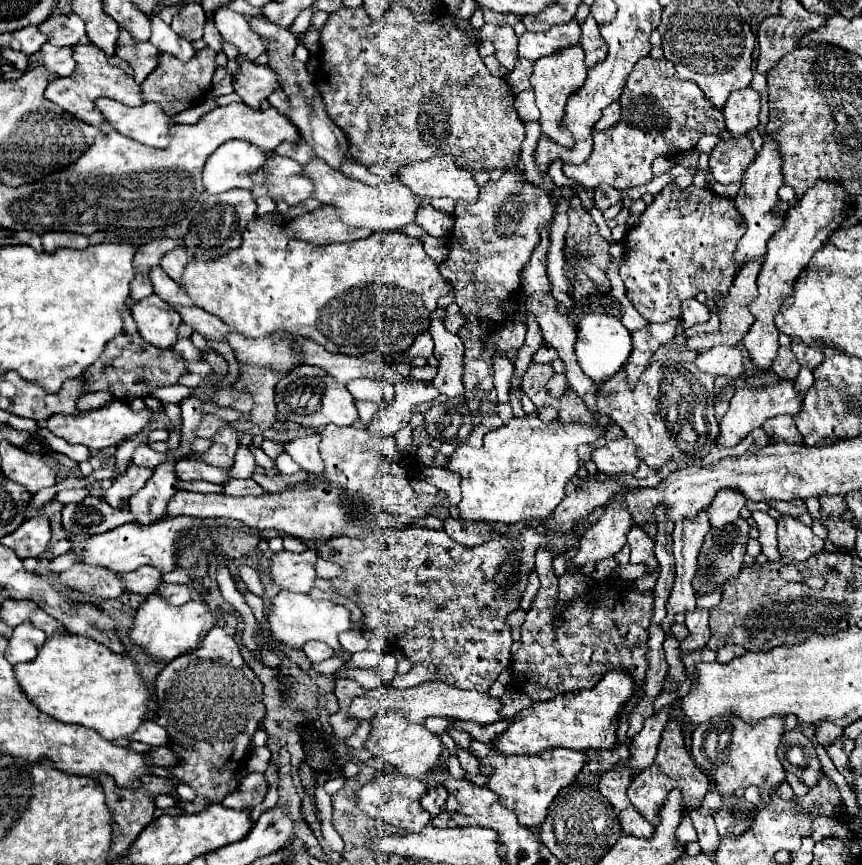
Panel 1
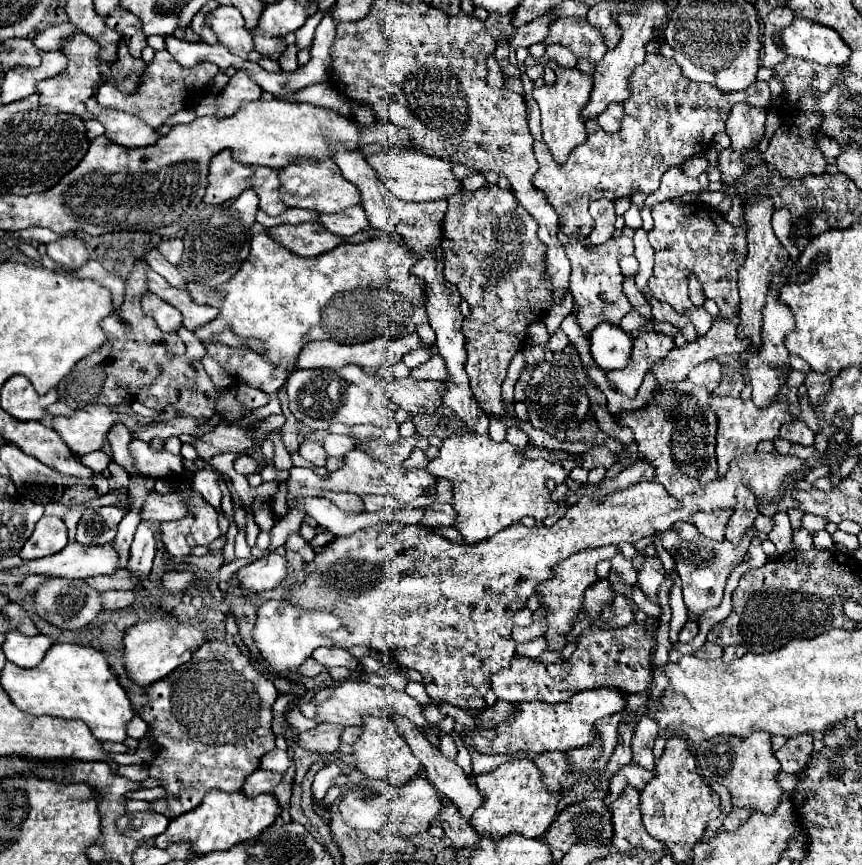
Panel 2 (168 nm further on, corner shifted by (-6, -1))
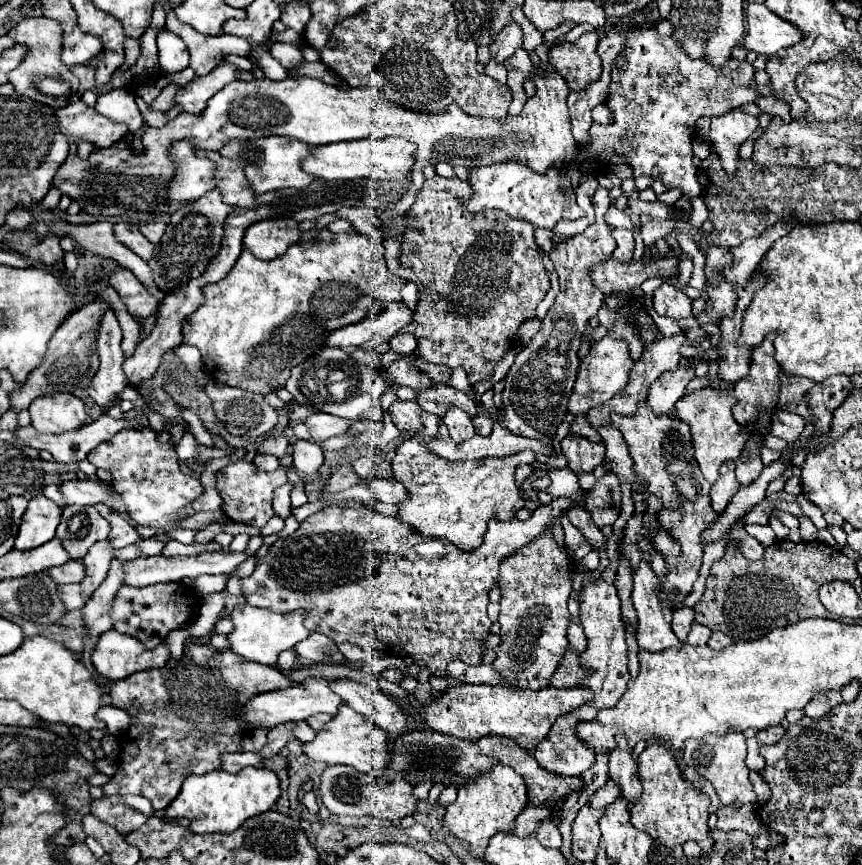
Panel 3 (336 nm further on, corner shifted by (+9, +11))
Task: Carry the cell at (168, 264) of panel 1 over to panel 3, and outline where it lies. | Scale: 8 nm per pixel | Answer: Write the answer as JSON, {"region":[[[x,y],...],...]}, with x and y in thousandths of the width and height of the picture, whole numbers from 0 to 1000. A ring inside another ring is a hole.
{"region":[[[175,255],[175,258],[164,260],[161,265],[164,265],[164,269],[166,269],[175,281],[182,281],[182,279],[189,274],[191,260],[189,260],[189,255]]]}

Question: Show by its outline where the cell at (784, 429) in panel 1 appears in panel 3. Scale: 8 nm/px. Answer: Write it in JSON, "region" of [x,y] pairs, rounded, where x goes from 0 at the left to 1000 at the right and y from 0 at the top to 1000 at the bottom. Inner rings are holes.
{"region":[[[901,475],[894,491],[894,503],[920,512],[925,510],[932,496],[934,496],[934,484],[929,480],[915,477],[915,475]]]}

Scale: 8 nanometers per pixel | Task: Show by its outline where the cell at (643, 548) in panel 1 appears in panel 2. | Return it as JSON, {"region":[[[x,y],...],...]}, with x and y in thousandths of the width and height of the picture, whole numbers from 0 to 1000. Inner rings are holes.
{"region":[[[747,644],[747,651],[740,658],[740,676],[742,676],[742,681],[747,681],[747,686],[756,695],[763,695],[761,686],[768,676],[770,667],[773,667],[773,658],[770,658],[768,649],[763,644]]]}

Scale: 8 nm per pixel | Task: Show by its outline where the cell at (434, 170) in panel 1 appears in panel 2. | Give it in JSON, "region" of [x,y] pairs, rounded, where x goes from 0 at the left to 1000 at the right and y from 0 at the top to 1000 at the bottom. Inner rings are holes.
{"region":[[[450,172],[441,179],[434,179],[427,184],[429,193],[439,200],[439,207],[450,214],[457,228],[466,232],[506,232],[527,228],[529,223],[536,223],[536,207],[527,205],[524,191],[515,184],[492,179],[487,175],[473,175],[473,172]]]}

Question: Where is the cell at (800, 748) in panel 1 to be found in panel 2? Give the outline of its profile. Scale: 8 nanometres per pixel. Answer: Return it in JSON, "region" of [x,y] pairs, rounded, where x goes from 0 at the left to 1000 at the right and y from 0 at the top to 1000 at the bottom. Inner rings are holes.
{"region":[[[930,847],[928,852],[919,852],[900,868],[900,875],[912,894],[930,894],[935,882],[944,868],[944,854],[940,847]]]}

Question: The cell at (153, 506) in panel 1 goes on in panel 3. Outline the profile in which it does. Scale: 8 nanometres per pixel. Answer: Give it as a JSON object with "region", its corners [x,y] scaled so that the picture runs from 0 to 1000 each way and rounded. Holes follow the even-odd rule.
{"region":[[[131,646],[124,669],[117,674],[117,679],[108,686],[108,690],[94,704],[99,725],[106,729],[106,734],[115,736],[117,732],[122,732],[131,725],[126,704],[129,704],[129,695],[140,676],[143,676],[143,649]]]}

